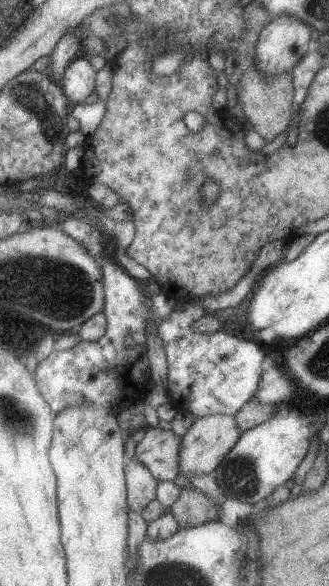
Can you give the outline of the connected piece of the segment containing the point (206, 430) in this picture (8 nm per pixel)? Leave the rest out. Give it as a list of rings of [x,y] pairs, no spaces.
[[[209,415],[195,420],[180,437],[178,470],[184,476],[211,474],[221,459],[233,448],[240,435],[237,423],[231,415]]]

